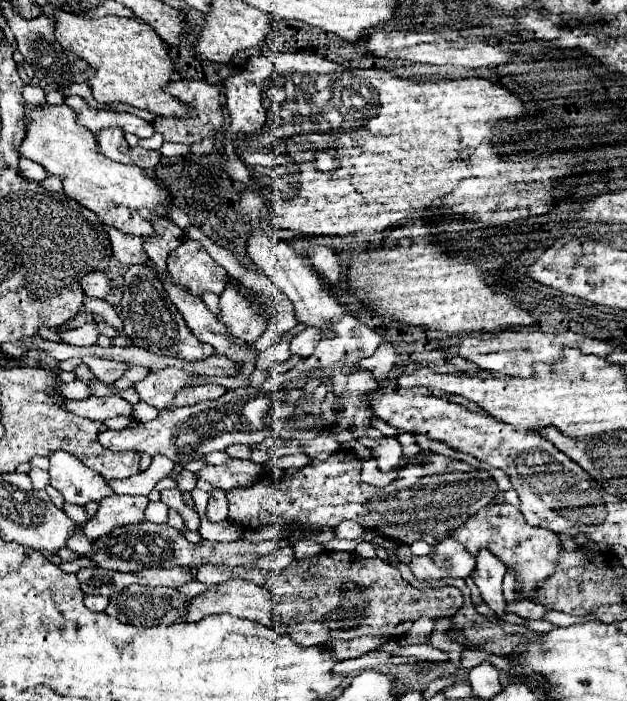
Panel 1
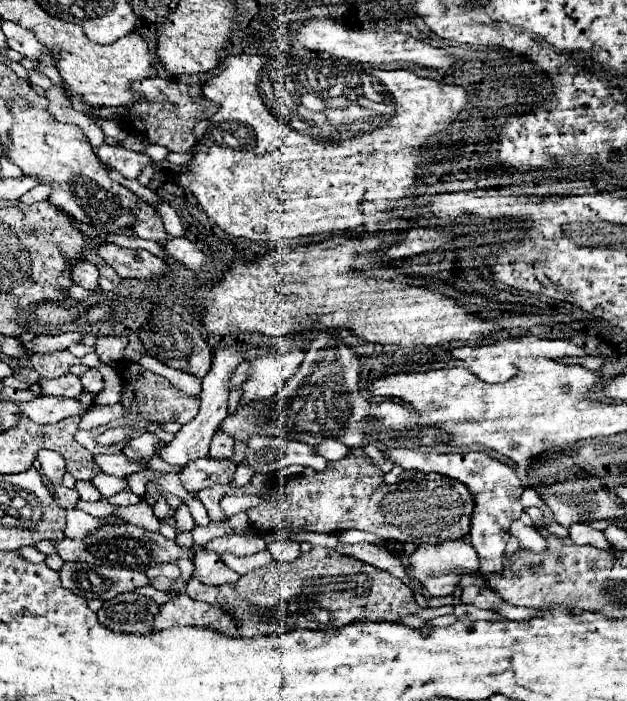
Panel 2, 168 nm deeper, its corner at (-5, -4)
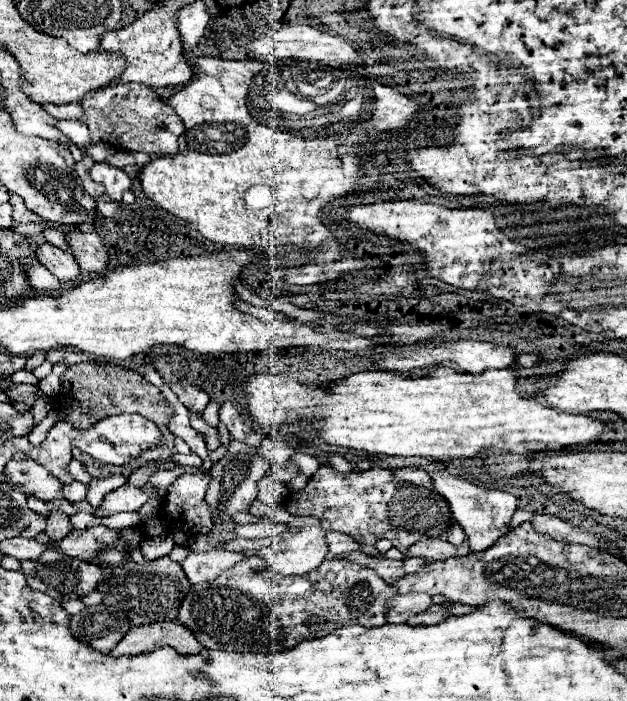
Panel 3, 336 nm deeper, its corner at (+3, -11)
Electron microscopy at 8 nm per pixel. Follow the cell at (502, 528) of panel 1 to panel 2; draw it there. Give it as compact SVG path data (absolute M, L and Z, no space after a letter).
M514 521L510 527L510 535L514 535L522 547L532 549L534 553L544 553L546 549L546 541L544 537L534 529L534 527L526 527L522 521Z

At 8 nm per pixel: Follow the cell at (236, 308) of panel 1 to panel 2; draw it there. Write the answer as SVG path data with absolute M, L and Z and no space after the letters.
M222 347L220 351L214 353L212 359L212 369L208 373L208 377L202 381L202 393L200 393L200 411L198 415L188 421L186 425L182 425L182 429L176 433L176 437L166 445L166 449L162 449L162 453L158 455L162 461L166 461L172 467L184 467L188 465L188 461L192 459L200 459L200 457L208 457L208 449L210 449L210 439L214 435L214 431L218 429L218 425L224 421L224 417L228 415L228 377L230 373L242 363L240 351L236 347Z

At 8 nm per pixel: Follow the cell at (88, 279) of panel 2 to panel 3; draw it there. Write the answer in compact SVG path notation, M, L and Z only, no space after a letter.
M40 244L36 248L36 258L42 266L46 266L60 282L72 284L80 276L80 266L76 264L76 258L68 252L62 252L60 248L52 244Z

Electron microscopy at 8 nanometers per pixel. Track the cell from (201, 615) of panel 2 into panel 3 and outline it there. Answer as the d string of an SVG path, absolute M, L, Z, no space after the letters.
M168 620L160 624L134 626L112 650L112 656L150 652L160 646L172 646L180 654L198 654L204 646L192 636L192 630L178 620Z

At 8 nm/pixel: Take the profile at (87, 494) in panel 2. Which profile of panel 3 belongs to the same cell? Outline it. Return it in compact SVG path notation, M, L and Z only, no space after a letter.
M32 458L10 460L6 464L6 474L6 482L24 486L26 496L38 496L44 502L64 498L64 486L42 464L38 464Z

